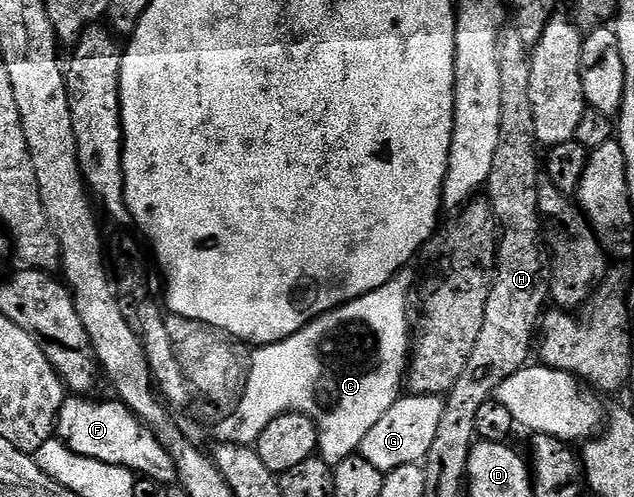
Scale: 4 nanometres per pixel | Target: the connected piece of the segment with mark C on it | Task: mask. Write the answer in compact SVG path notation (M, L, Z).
M403 269L380 289L369 291L364 297L354 299L314 319L304 329L292 333L279 343L258 347L250 357L250 372L240 405L236 413L216 425L217 442L235 443L249 447L257 444L260 433L268 429L268 421L295 411L309 415L318 430L317 454L331 465L344 461L361 448L364 437L388 409L403 394L404 380L408 375L408 360L412 350L412 315L410 319L410 286L414 279Z

